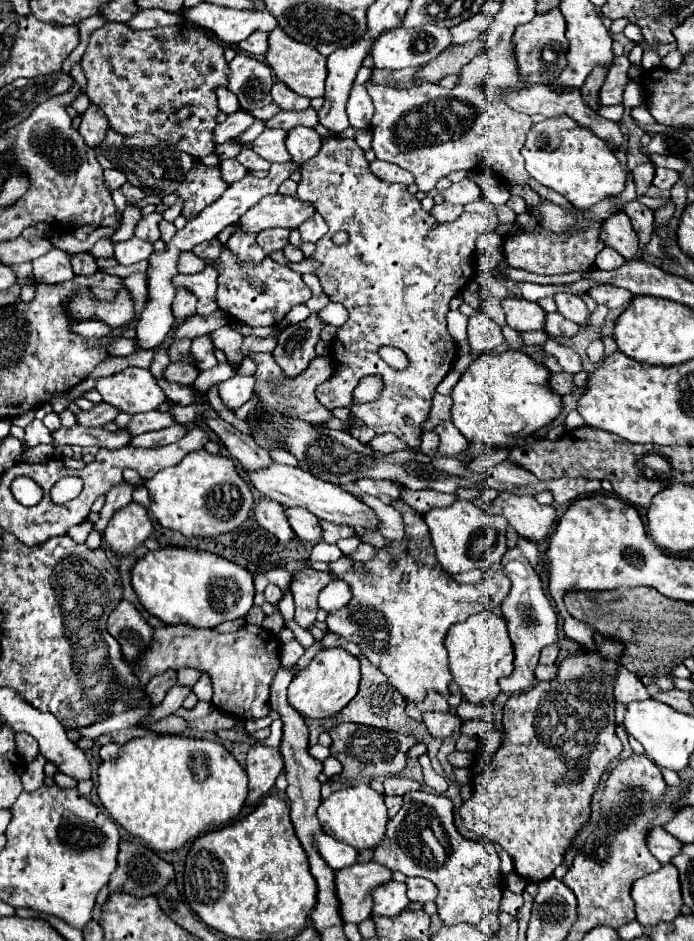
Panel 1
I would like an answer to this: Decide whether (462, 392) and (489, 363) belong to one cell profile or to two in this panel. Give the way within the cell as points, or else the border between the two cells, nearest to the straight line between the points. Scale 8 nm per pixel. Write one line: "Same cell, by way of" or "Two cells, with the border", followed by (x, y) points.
Same cell, by way of (460, 389), (470, 386)

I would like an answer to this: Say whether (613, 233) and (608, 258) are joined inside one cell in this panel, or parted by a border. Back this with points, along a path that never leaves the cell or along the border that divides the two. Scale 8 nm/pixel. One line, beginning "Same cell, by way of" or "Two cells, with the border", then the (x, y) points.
Two cells, with the border (605, 246), (611, 246), (612, 248), (614, 248), (614, 250), (617, 250), (622, 256), (624, 256), (624, 258), (627, 261)

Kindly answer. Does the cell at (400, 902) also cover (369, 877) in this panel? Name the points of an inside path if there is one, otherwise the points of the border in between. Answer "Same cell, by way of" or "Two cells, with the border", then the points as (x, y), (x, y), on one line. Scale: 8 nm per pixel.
Two cells, with the border (372, 916), (372, 892), (378, 886), (381, 886), (382, 884), (385, 884), (386, 882), (393, 880)

